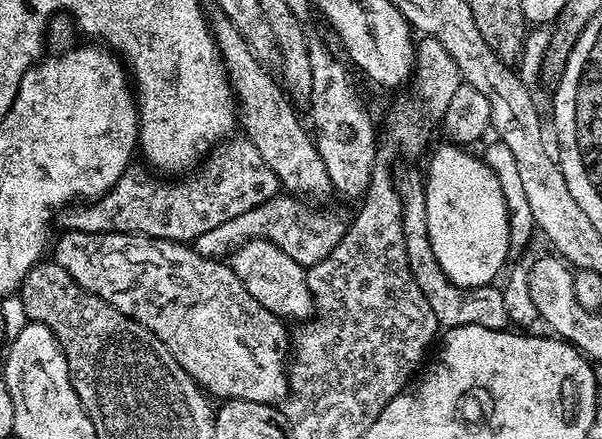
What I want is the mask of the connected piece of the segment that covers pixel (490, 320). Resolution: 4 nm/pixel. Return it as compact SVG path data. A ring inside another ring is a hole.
M419 175L399 177L396 180L396 191L403 206L403 237L406 240L406 256L410 272L414 274L419 290L425 295L437 325L445 329L464 325L482 325L487 329L503 331L510 321L502 290L494 284L474 289L460 289L446 278L445 272L438 265L438 258L435 257L434 248L430 243L423 179Z

